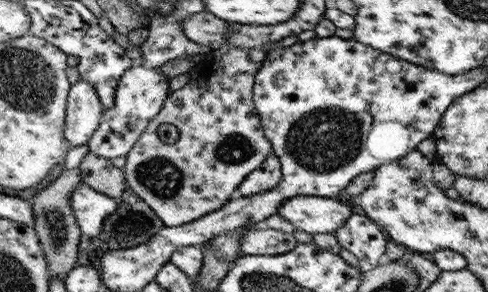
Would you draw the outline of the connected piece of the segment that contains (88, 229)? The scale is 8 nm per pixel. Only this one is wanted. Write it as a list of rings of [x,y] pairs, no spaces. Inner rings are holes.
[[[80,185],[69,194],[69,205],[80,232],[98,236],[107,216],[115,211],[117,201],[100,194],[89,186]]]

